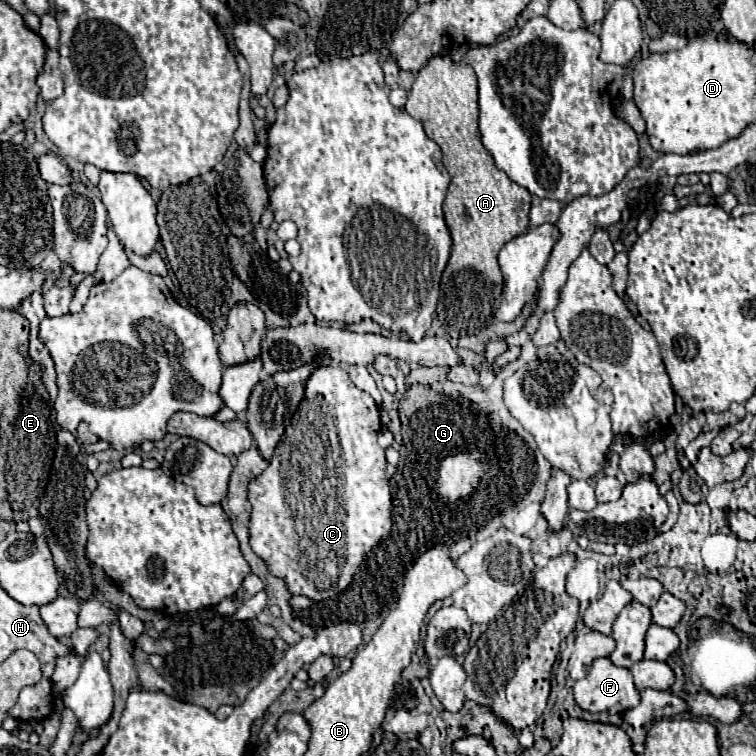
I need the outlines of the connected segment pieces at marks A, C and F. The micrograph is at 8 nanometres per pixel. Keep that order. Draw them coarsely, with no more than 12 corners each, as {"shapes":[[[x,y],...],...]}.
{"shapes":[[[431,58],[405,110],[443,150],[453,248],[437,316],[491,326],[531,194],[481,142],[469,64]],[[307,380],[247,484],[291,594],[345,590],[391,532],[377,402]],[[597,658],[575,682],[589,712],[625,712],[639,704],[627,668]]]}

